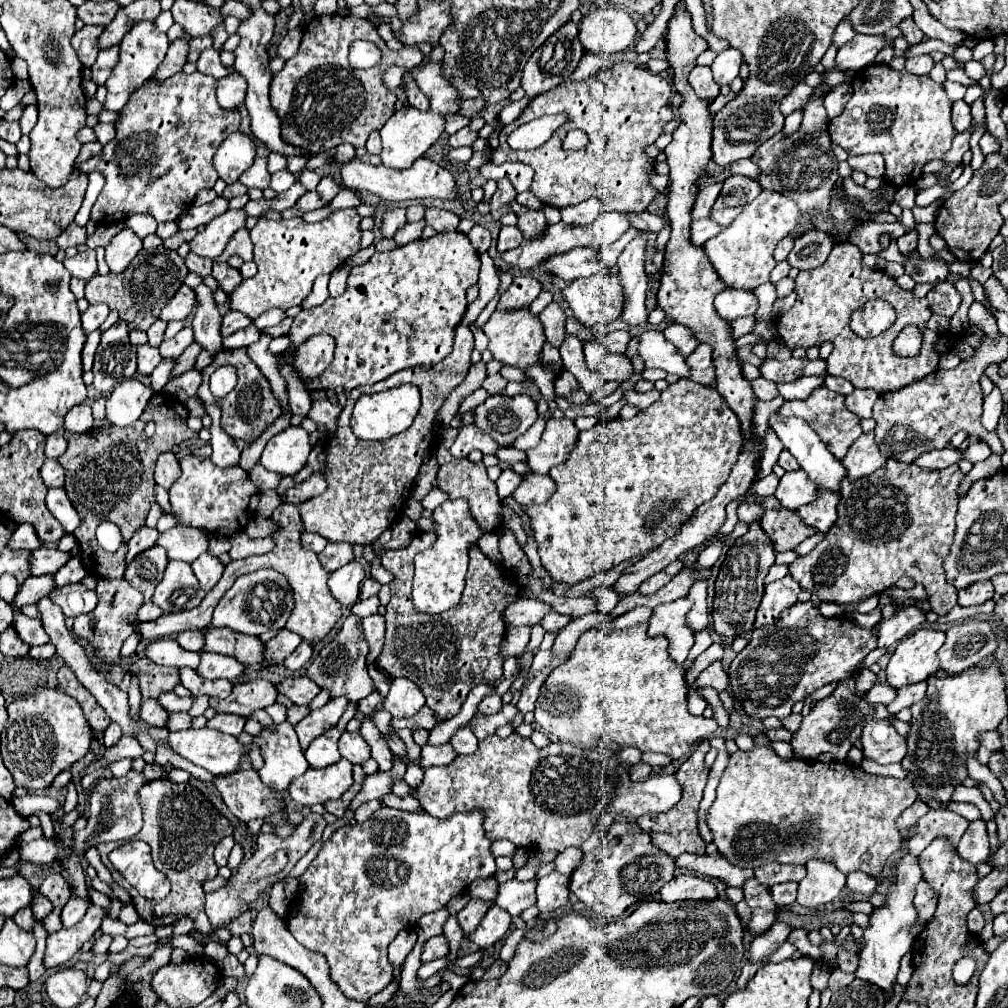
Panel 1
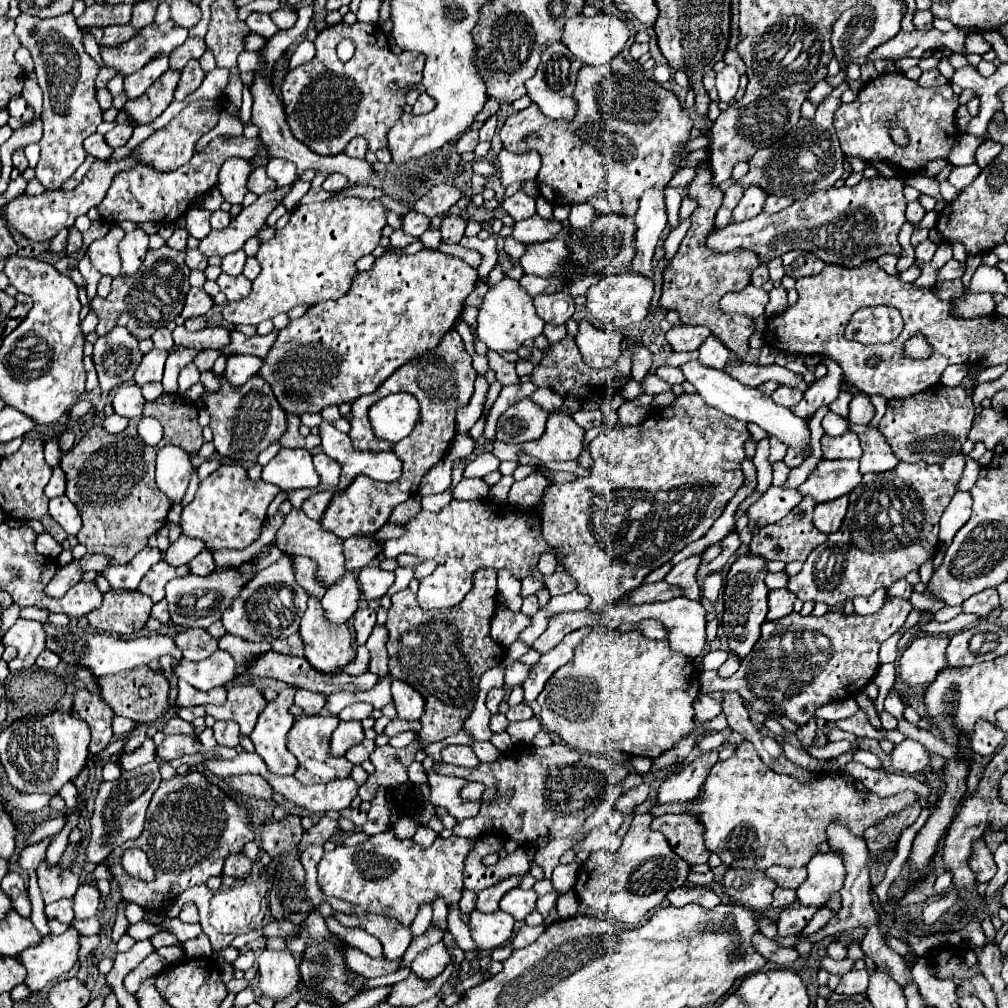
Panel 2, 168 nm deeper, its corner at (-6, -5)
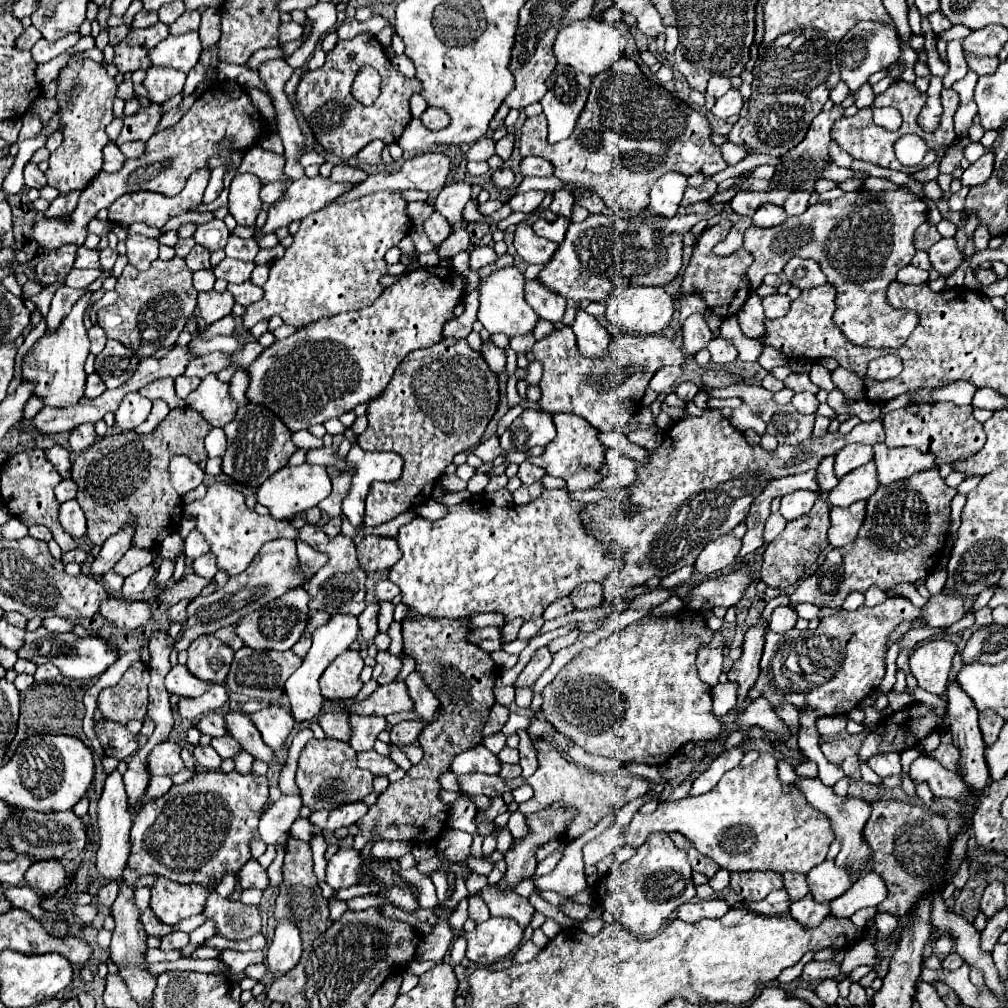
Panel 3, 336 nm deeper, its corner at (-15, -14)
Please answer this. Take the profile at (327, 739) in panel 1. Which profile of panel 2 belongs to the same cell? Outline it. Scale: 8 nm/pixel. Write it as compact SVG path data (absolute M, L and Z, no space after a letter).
M341 720L337 730L333 732L333 738L331 738L331 754L333 756L343 756L351 746L359 744L363 740L363 726L359 720Z

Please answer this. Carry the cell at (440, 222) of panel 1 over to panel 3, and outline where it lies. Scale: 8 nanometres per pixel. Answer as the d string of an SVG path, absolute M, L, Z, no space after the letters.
M456 229L450 233L450 237L438 247L440 257L454 257L460 251L466 251L470 247L470 235L466 229Z

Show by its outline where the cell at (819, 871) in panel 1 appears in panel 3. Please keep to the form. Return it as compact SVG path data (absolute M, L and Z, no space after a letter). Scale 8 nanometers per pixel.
M822 861L808 873L810 893L816 903L830 903L832 899L840 897L850 889L850 875L840 871L834 861Z

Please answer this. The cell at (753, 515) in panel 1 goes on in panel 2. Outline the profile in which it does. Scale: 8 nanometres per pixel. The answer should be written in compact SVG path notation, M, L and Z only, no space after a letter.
M771 486L751 508L749 508L749 518L751 520L767 520L767 522L779 522L783 516L799 504L803 496L799 494L799 488L785 488L785 486Z

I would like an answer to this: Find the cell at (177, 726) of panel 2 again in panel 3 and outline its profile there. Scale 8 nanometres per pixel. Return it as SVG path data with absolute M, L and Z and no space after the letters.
M200 743L194 745L194 759L204 769L218 769L220 761L222 761L212 745L200 745Z

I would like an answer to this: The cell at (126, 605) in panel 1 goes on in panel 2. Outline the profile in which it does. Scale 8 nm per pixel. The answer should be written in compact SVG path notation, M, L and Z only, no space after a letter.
M107 592L103 604L87 614L89 626L97 632L133 634L145 626L151 614L151 598L141 592Z

